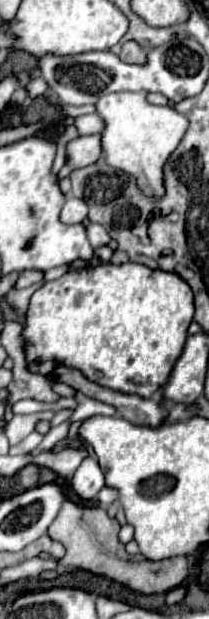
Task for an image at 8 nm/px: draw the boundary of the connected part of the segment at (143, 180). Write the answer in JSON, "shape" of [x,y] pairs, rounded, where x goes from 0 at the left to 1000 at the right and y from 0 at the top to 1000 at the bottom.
{"shape":[[[589,147],[522,150],[464,163],[464,183],[502,192],[502,208],[483,212],[493,225],[493,254],[550,273],[579,273],[646,286],[656,302],[703,318],[770,321],[789,315],[789,289],[780,270],[818,247],[866,231],[885,208],[904,205],[904,192],[876,183],[847,183],[809,170],[722,170],[694,160],[694,147]]]}

